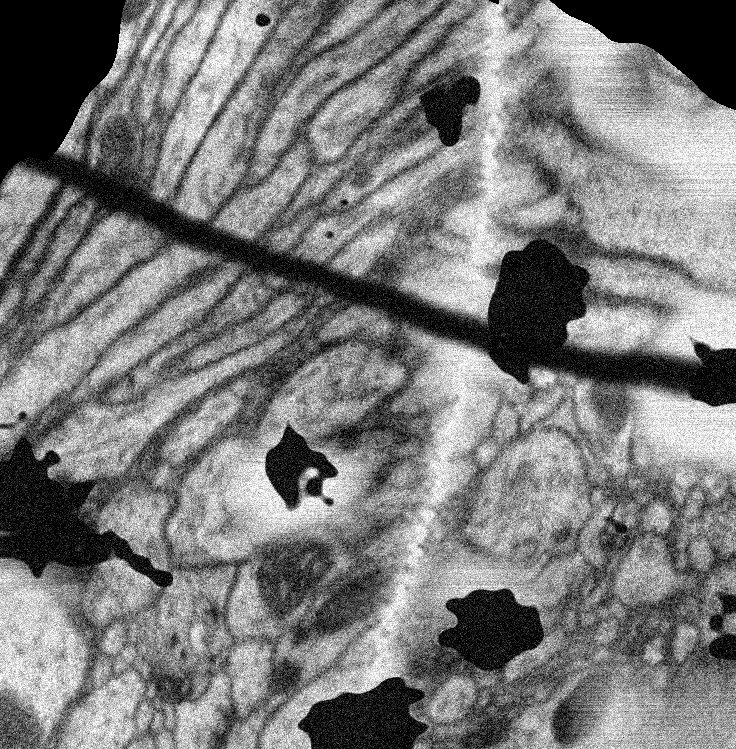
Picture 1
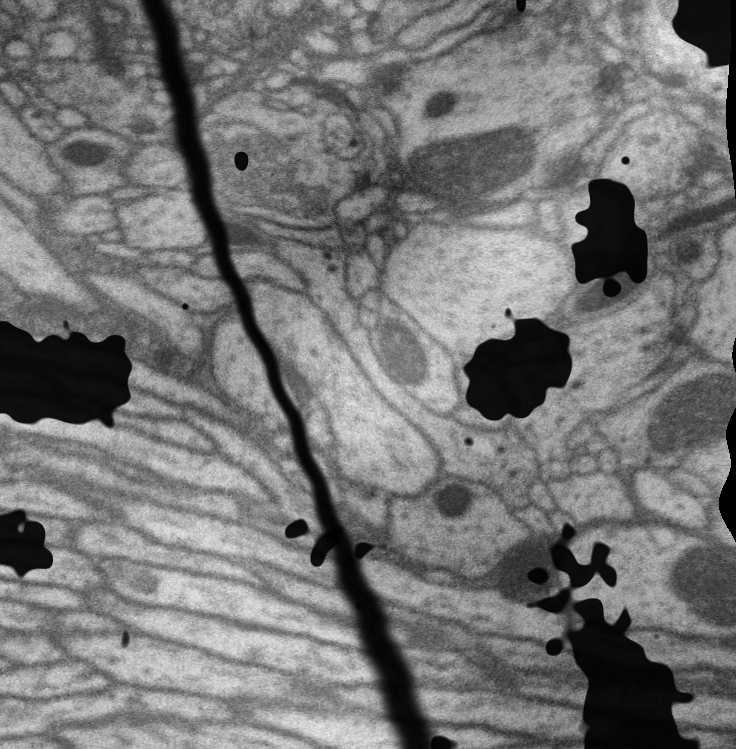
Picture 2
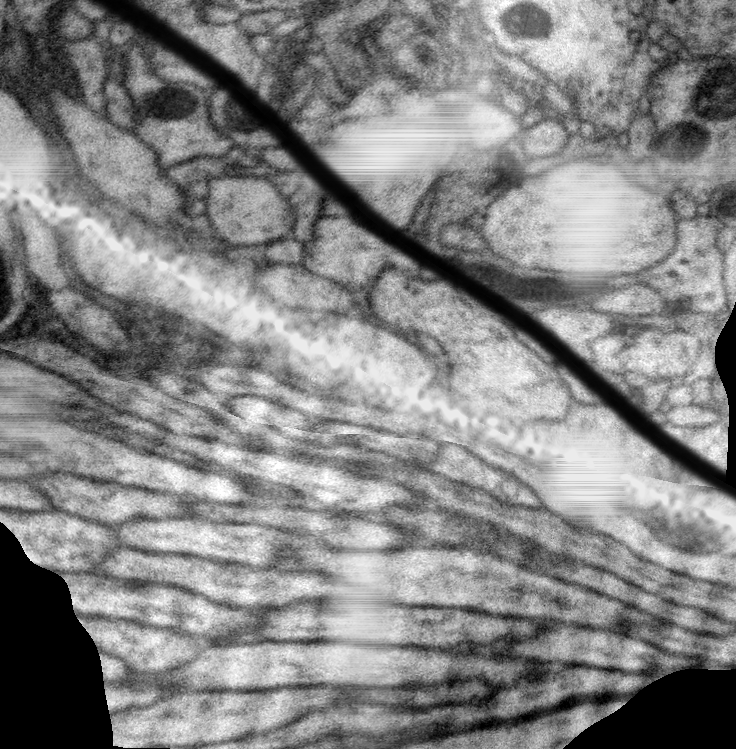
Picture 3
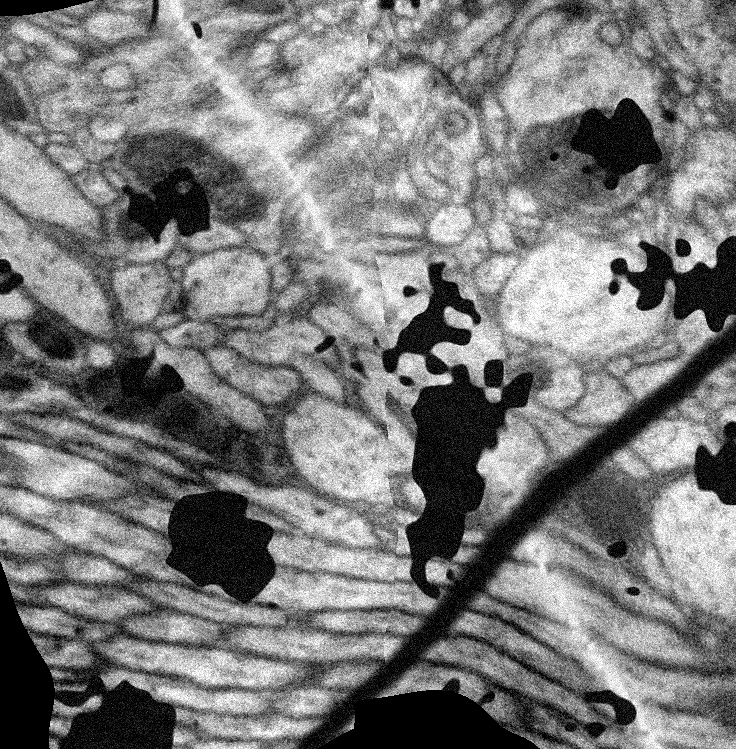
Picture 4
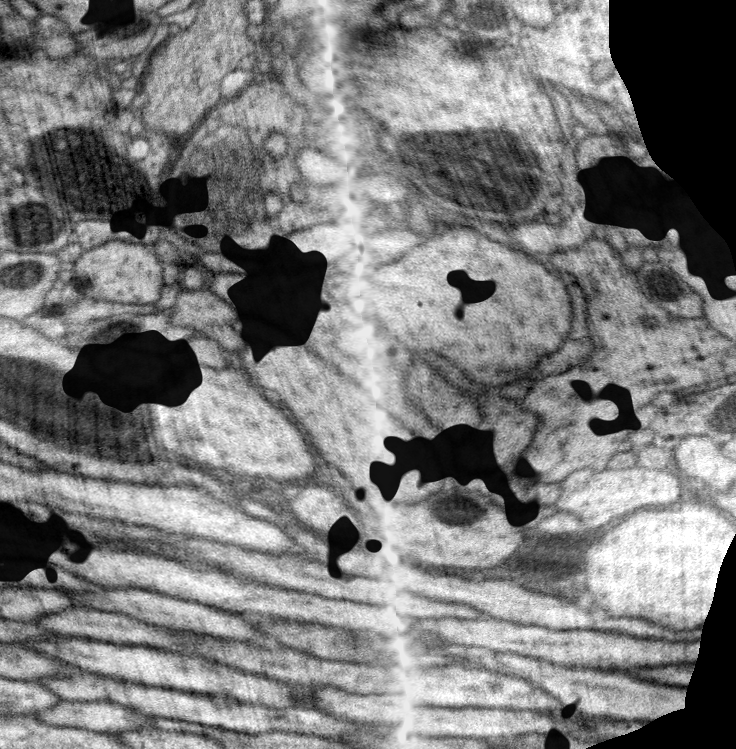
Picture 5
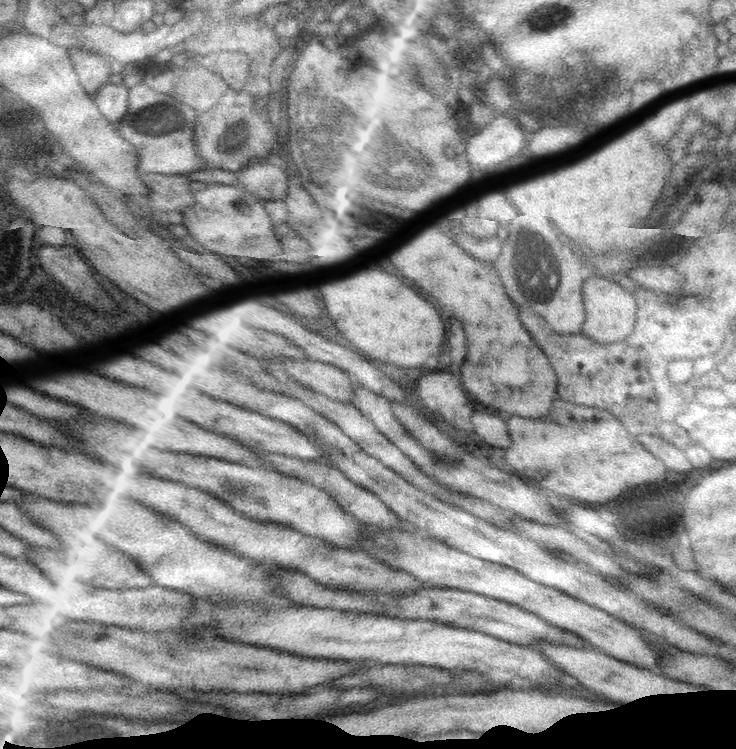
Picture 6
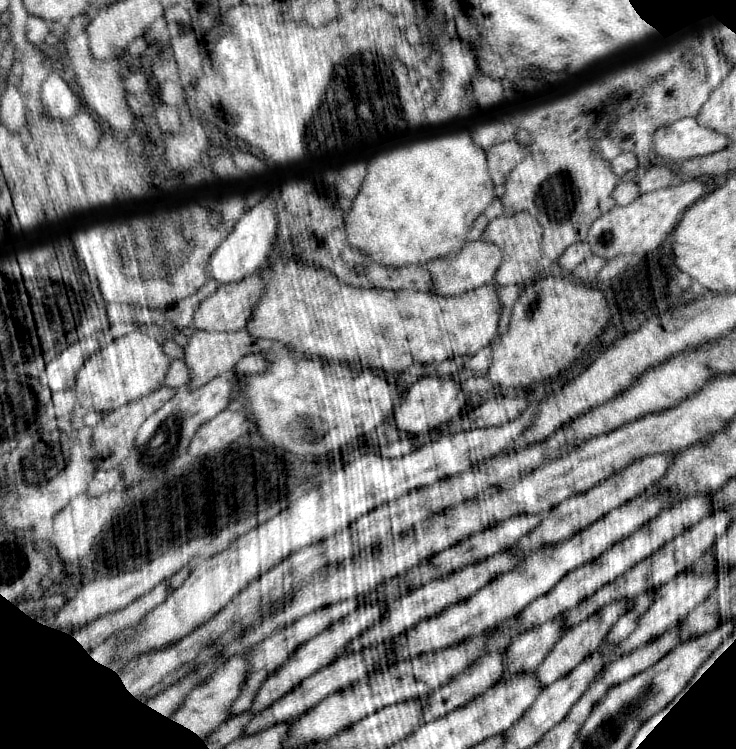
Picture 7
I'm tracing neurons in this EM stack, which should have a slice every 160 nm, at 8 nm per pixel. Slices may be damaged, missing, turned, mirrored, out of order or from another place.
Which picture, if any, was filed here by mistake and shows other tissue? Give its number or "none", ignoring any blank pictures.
none

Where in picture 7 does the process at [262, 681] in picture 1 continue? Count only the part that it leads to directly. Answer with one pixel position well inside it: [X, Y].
[519, 236]

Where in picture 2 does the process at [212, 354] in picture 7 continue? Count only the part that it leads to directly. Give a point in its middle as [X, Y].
[245, 265]

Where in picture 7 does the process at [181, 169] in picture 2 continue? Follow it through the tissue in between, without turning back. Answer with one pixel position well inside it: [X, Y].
[59, 375]

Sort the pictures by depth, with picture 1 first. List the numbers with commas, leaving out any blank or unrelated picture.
1, 3, 6, 2, 4, 5, 7

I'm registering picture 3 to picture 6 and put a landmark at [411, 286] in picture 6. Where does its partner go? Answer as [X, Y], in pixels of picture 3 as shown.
[368, 323]

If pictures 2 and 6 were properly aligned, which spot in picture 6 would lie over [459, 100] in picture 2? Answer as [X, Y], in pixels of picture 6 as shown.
[561, 16]

